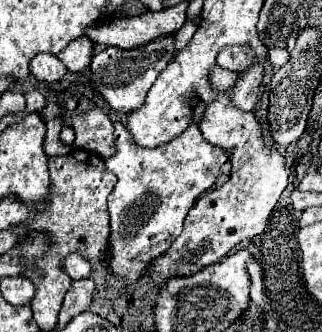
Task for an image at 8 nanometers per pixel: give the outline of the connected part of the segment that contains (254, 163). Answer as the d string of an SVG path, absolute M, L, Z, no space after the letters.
M214 66L210 72L210 84L214 90L218 90L218 96L206 106L206 112L198 124L204 139L220 146L232 160L230 180L224 186L212 190L210 196L204 194L194 204L184 222L182 234L174 240L170 250L166 250L150 264L150 270L158 274L162 282L172 276L194 274L224 258L238 242L262 234L268 224L268 216L288 186L284 152L266 146L262 140L260 122L256 120L254 112L238 110L228 98L228 90L234 88L236 80L236 72Z

